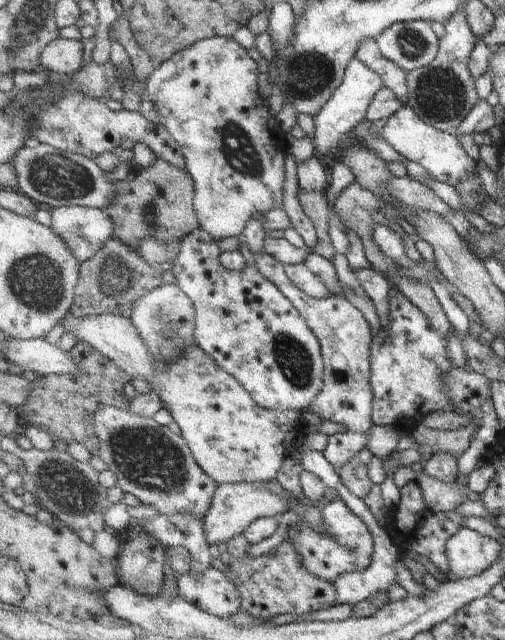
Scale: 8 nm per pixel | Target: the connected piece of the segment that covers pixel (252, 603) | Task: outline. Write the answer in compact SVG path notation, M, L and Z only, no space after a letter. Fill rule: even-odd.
M244 534L227 541L228 552L224 557L229 566L226 572L232 583L236 583L243 596L243 610L254 618L269 620L278 615L306 615L312 611L322 611L336 605L336 586L324 579L312 575L304 567L302 555L296 551L294 543L283 540L271 550L271 555L264 554L255 559L248 557L251 543Z

